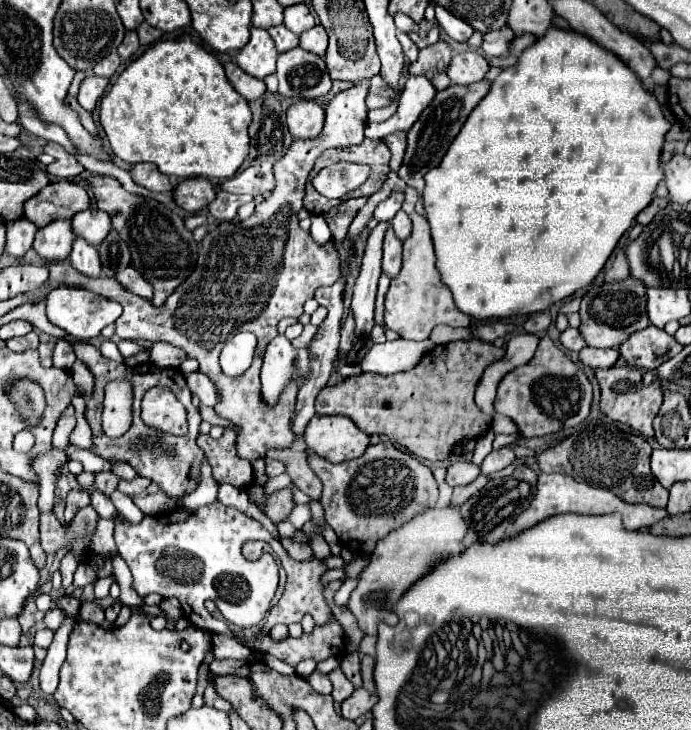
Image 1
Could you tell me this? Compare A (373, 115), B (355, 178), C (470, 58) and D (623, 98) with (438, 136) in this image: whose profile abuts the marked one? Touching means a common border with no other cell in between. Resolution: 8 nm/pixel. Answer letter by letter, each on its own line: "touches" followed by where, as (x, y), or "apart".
A: apart
B: apart
C: touches (467, 84)
D: touches (454, 139)

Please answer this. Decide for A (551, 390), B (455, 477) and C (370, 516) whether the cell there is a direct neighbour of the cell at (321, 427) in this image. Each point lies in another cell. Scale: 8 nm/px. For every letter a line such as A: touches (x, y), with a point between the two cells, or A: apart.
A: apart
B: apart
C: touches (338, 462)

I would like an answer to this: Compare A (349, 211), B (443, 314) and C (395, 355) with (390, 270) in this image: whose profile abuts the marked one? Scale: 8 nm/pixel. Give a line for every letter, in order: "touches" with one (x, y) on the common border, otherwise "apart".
A: apart
B: touches (401, 259)
C: apart

